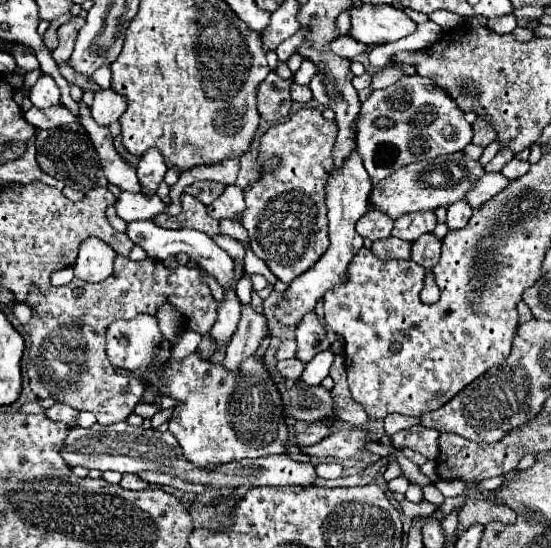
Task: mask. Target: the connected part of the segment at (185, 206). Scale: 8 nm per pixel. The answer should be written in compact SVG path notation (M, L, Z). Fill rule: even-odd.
M181 194L181 212L177 216L167 216L167 214L159 214L155 216L155 222L163 228L193 228L193 230L201 230L207 236L215 236L219 234L219 222L213 220L207 214L207 208L203 202L199 202L197 198L189 196L189 194Z

